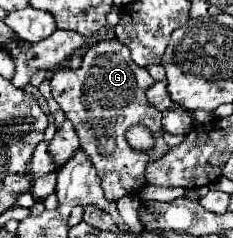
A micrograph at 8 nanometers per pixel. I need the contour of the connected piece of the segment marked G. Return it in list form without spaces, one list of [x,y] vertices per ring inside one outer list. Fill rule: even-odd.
[[[101,40],[93,44],[77,70],[61,68],[51,76],[51,94],[65,110],[65,116],[73,122],[81,150],[91,158],[99,172],[105,196],[117,202],[123,196],[131,196],[141,190],[145,182],[147,164],[163,158],[169,146],[161,138],[161,112],[147,102],[145,92],[155,84],[151,74],[131,60],[129,48],[119,40]],[[143,124],[153,136],[157,136],[157,146],[149,152],[135,152],[125,142],[125,130]]]

